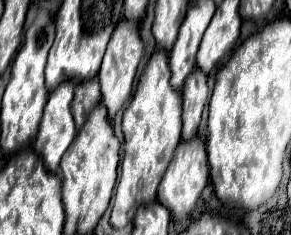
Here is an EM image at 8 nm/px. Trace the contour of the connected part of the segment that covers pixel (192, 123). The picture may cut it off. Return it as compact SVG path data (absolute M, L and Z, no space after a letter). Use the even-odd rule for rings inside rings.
M196 68L190 72L182 86L182 138L192 138L196 134L196 128L200 124L200 116L204 110L204 104L208 100L208 86L206 86L206 74Z

